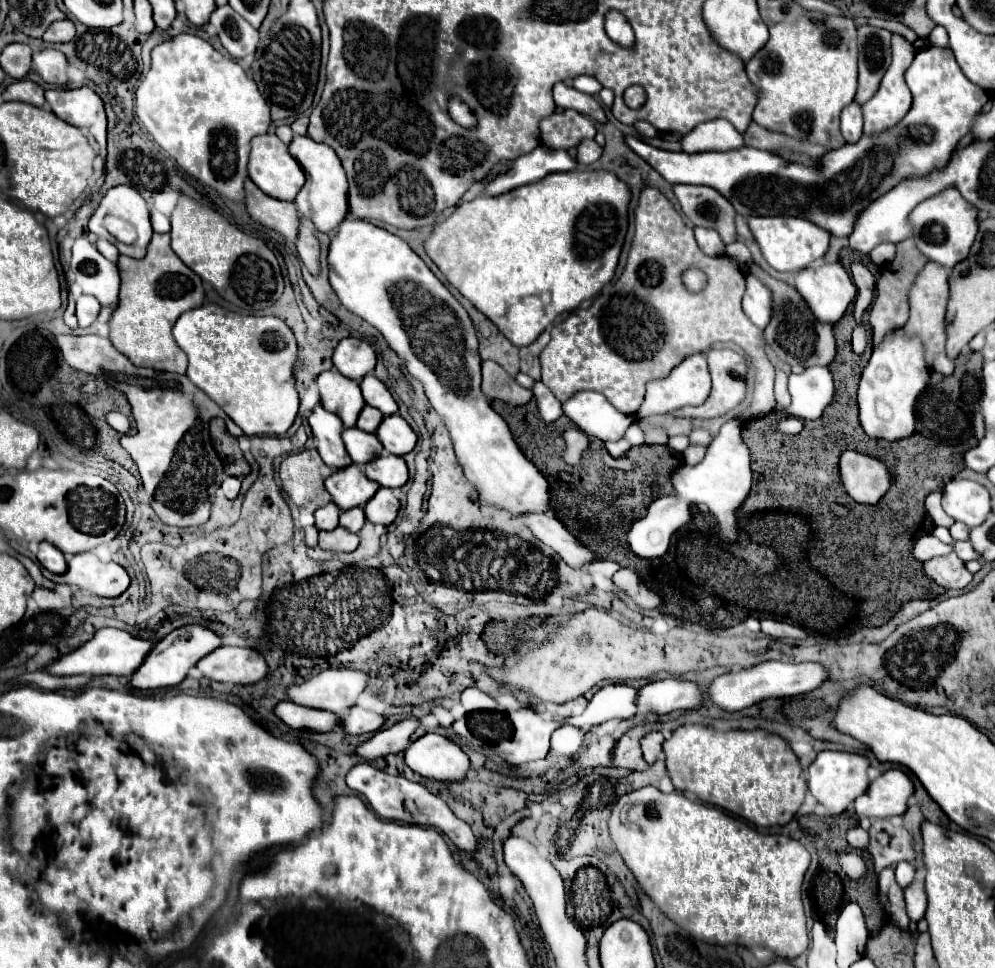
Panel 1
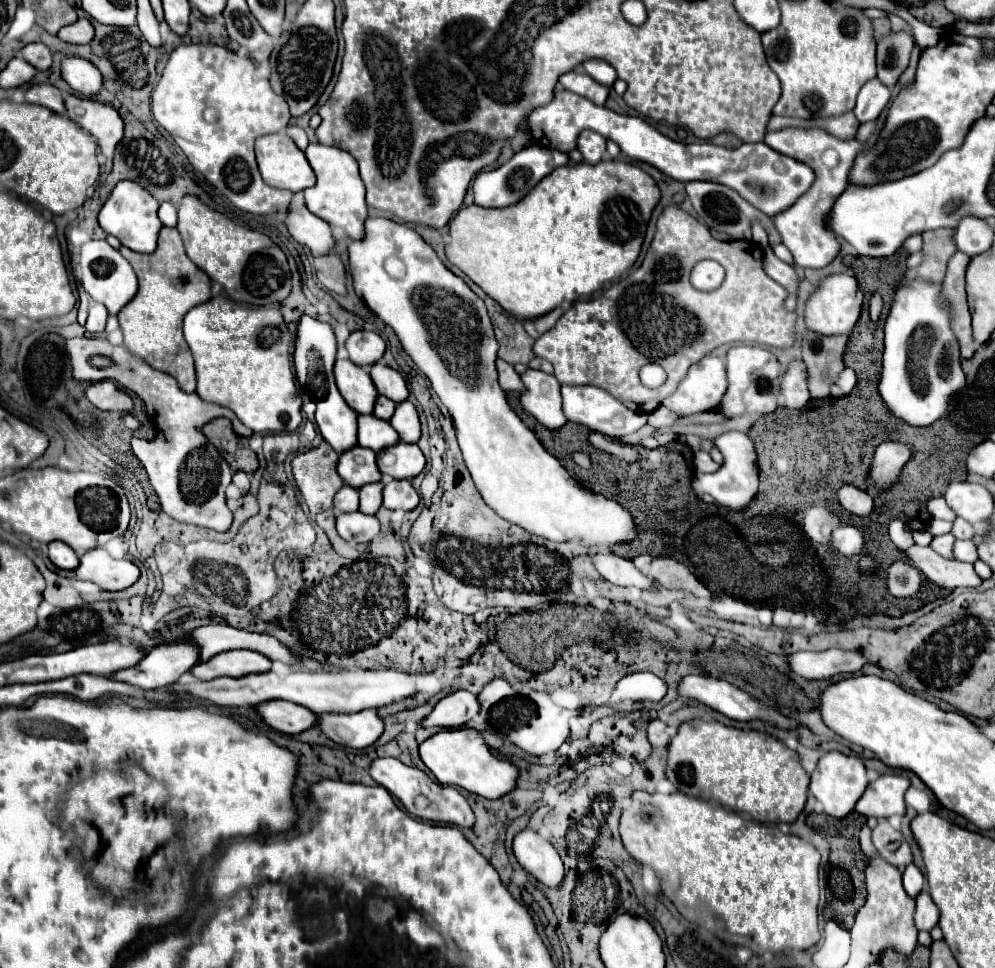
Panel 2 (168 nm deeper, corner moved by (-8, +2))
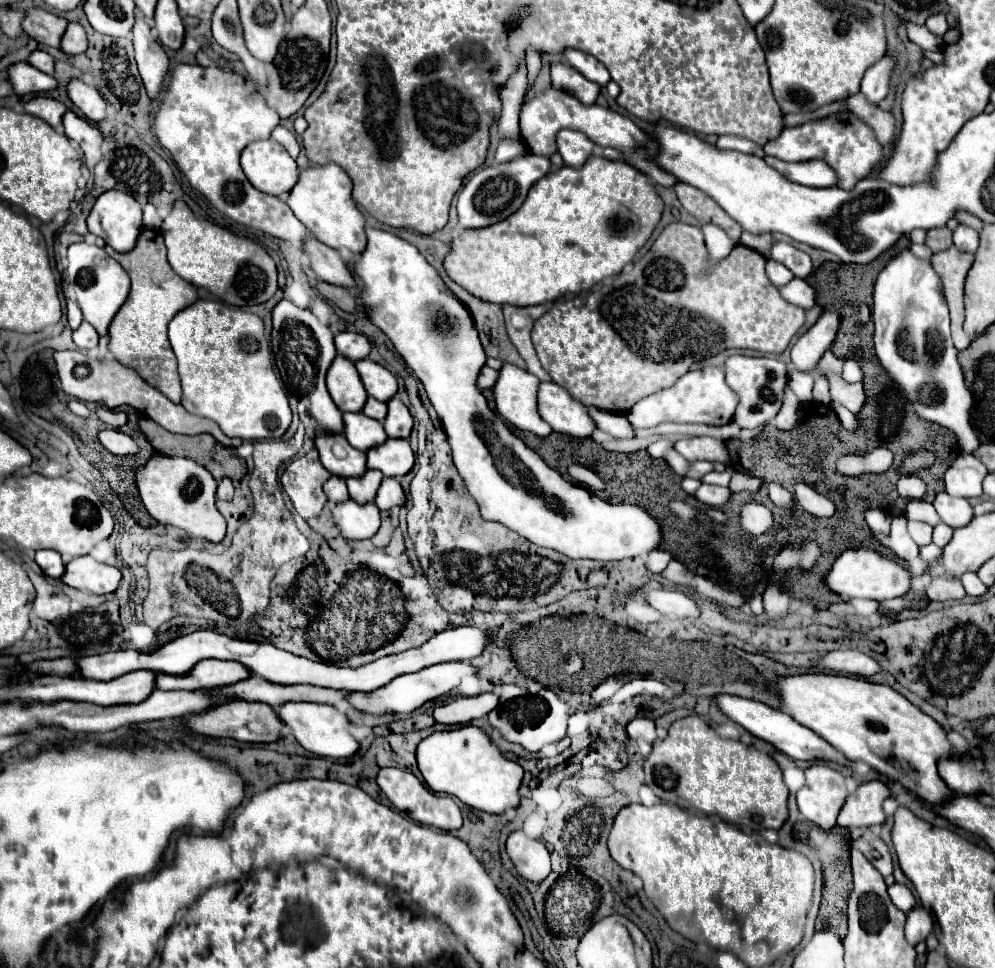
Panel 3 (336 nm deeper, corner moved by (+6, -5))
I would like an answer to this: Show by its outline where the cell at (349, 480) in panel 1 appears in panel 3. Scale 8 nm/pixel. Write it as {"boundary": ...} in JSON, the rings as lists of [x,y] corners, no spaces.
{"boundary":[[[316,432],[316,448],[320,452],[320,462],[334,476],[354,478],[366,472],[366,452],[352,448],[344,434]]]}

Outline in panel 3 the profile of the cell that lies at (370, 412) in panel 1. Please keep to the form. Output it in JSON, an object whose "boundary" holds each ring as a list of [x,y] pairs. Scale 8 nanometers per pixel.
{"boundary":[[[368,398],[368,402],[366,402],[366,406],[364,406],[362,412],[366,416],[378,420],[378,422],[384,422],[384,418],[386,418],[386,404],[384,402],[378,402],[374,398]]]}

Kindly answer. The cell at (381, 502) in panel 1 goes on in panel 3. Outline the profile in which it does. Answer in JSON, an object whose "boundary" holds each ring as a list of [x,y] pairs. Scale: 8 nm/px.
{"boundary":[[[384,478],[380,488],[378,488],[378,494],[376,494],[374,502],[380,510],[390,510],[394,506],[402,506],[406,502],[406,496],[404,496],[404,490],[400,486],[400,480]]]}

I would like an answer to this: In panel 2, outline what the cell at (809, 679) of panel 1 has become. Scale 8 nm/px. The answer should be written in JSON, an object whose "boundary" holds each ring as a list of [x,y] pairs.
{"boundary":[[[840,649],[826,651],[800,651],[788,655],[788,665],[792,673],[802,679],[812,681],[828,681],[838,673],[856,673],[866,665],[866,659],[860,653],[848,653]]]}

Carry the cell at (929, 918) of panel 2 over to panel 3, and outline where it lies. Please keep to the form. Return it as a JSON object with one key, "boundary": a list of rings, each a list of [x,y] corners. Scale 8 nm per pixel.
{"boundary":[[[916,906],[914,910],[908,912],[908,920],[906,920],[906,940],[916,946],[918,942],[924,942],[928,938],[928,934],[934,928],[934,918],[928,910],[924,910],[922,906]]]}

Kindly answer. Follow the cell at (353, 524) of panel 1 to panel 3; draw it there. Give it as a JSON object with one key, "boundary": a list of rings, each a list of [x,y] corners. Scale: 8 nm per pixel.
{"boundary":[[[368,470],[368,472],[364,472],[364,474],[358,476],[358,478],[346,480],[346,482],[348,482],[350,498],[354,498],[354,500],[360,502],[360,504],[374,502],[374,496],[376,496],[376,490],[378,490],[382,478],[384,478],[382,472],[378,472],[378,470]]]}

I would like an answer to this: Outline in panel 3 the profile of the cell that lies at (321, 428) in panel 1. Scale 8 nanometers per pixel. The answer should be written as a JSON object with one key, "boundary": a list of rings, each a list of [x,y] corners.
{"boundary":[[[280,300],[272,312],[272,352],[288,394],[306,400],[310,414],[318,420],[318,430],[322,432],[342,432],[342,412],[330,400],[326,388],[326,372],[336,358],[334,334],[330,326],[322,324],[312,310],[298,308],[290,300]]]}

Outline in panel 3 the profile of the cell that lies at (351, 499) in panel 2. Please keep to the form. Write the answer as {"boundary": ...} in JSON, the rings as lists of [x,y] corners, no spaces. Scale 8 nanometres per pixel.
{"boundary":[[[330,476],[324,484],[324,492],[326,492],[330,504],[338,504],[338,502],[350,498],[348,488],[346,488],[346,480],[342,480],[342,476]]]}

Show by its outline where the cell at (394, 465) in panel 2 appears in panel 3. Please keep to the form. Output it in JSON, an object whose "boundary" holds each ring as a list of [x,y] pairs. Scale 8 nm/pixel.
{"boundary":[[[388,438],[378,448],[370,448],[368,452],[368,468],[382,470],[384,476],[404,476],[414,466],[414,452],[410,448],[410,440]]]}

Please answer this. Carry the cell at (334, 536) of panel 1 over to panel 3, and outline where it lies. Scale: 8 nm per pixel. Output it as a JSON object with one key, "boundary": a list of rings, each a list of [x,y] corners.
{"boundary":[[[350,498],[344,504],[334,504],[332,514],[346,540],[372,538],[380,528],[380,510],[374,502],[358,504]]]}

